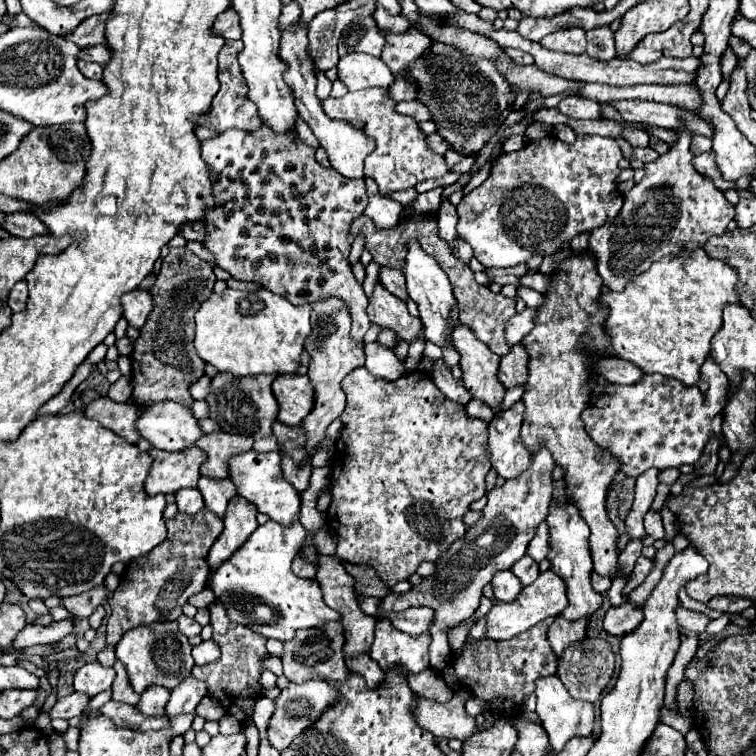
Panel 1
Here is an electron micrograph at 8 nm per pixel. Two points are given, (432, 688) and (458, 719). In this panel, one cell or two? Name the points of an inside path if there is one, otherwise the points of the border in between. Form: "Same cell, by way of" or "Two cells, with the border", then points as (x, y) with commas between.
Two cells, with the border (414, 693), (424, 696), (426, 699), (434, 700), (438, 703), (445, 703), (448, 702), (454, 696), (455, 690)

